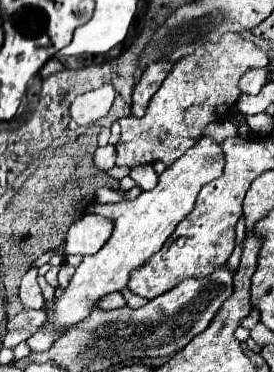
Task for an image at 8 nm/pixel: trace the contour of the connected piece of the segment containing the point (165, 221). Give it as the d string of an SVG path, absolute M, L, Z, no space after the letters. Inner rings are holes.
M202 138L190 150L186 150L186 154L182 154L170 168L166 168L160 174L154 190L142 192L136 200L90 206L88 212L106 216L114 222L114 232L98 254L84 256L82 264L76 268L62 296L56 298L50 308L44 308L46 312L44 324L26 340L30 350L44 352L52 348L62 334L66 334L72 326L90 316L92 308L96 308L96 302L100 298L124 290L128 286L130 274L136 268L144 266L164 246L168 236L174 232L176 224L194 208L200 188L210 180L218 178L222 174L222 168L224 168L224 154L220 152L220 144L212 142L210 138Z

